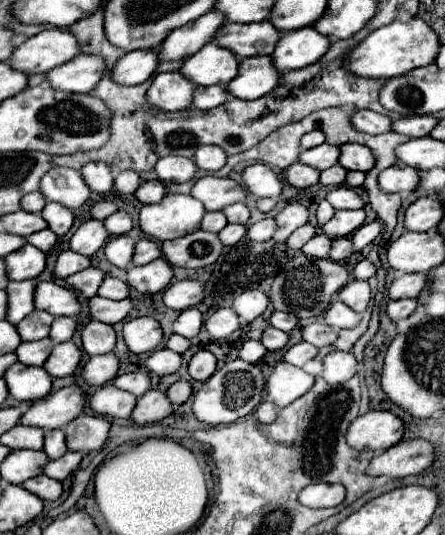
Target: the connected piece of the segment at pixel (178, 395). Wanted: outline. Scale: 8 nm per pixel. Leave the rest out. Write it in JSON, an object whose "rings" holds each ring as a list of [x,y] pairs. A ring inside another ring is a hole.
{"rings":[[[177,381],[167,389],[167,397],[175,407],[185,403],[189,399],[189,395],[191,395],[191,385],[187,381]]]}

